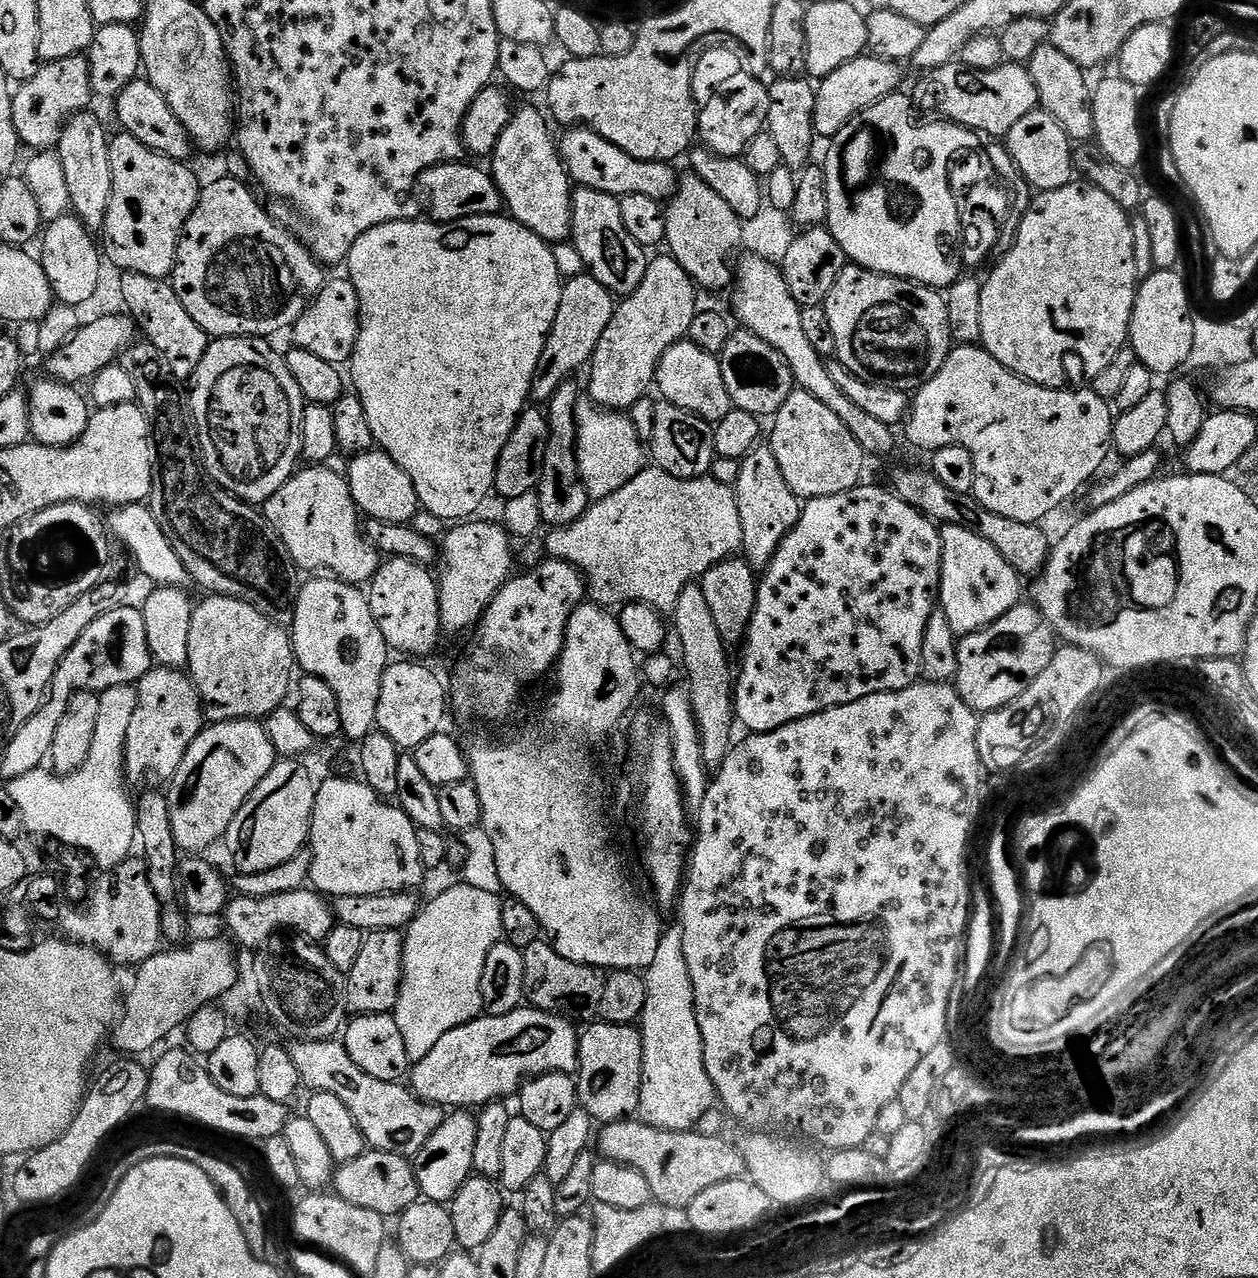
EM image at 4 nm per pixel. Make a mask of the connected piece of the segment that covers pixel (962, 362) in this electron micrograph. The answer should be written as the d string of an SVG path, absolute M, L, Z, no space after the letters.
M962 344L953 347L952 351L948 353L942 370L938 370L938 374L934 374L934 378L930 378L921 388L917 388L911 397L910 411L906 417L908 440L916 448L925 448L925 453L928 454L935 452L938 448L944 448L947 444L957 444L970 450L970 458L974 458L974 486L971 494L975 496L977 502L981 503L986 510L1001 515L1002 518L1013 519L1014 522L1040 524L1055 508L1062 507L1083 484L1084 488L1093 483L1094 477L1092 475L1107 462L1108 448L1110 452L1113 447L1114 412L1109 401L1098 398L1098 394L1094 394L1091 390L1084 390L1084 392L1068 391L1064 388L1043 388L1037 384L1032 384L1028 380L1023 380L1018 374L1006 370L1006 366L1002 366L1002 362L998 362L998 358L994 358L984 347L975 344Z

